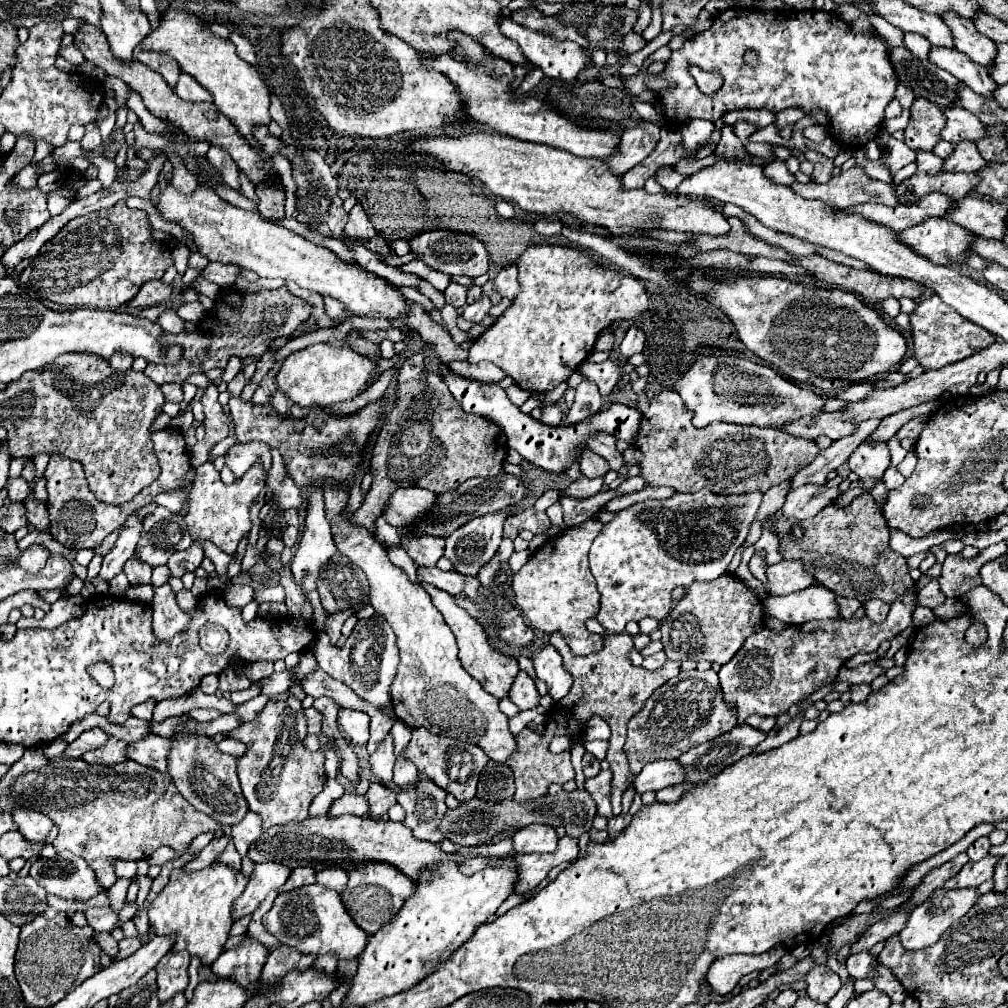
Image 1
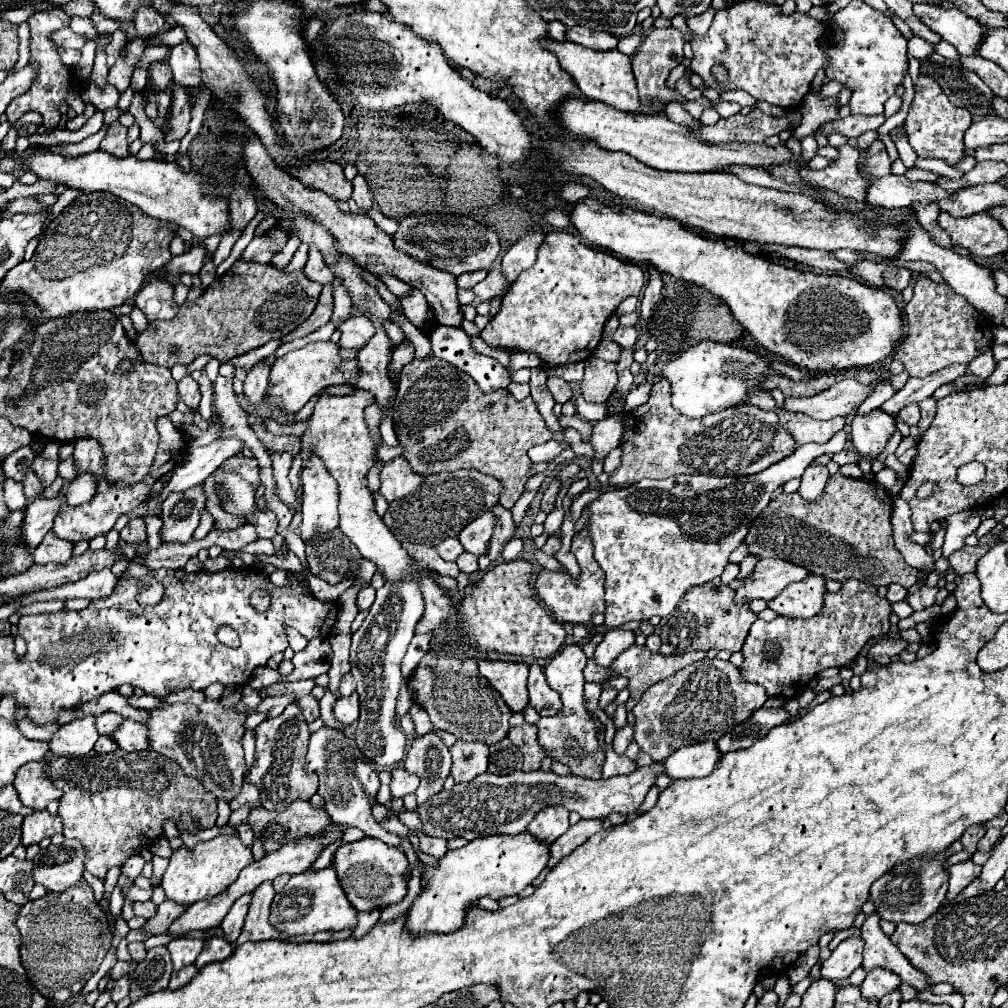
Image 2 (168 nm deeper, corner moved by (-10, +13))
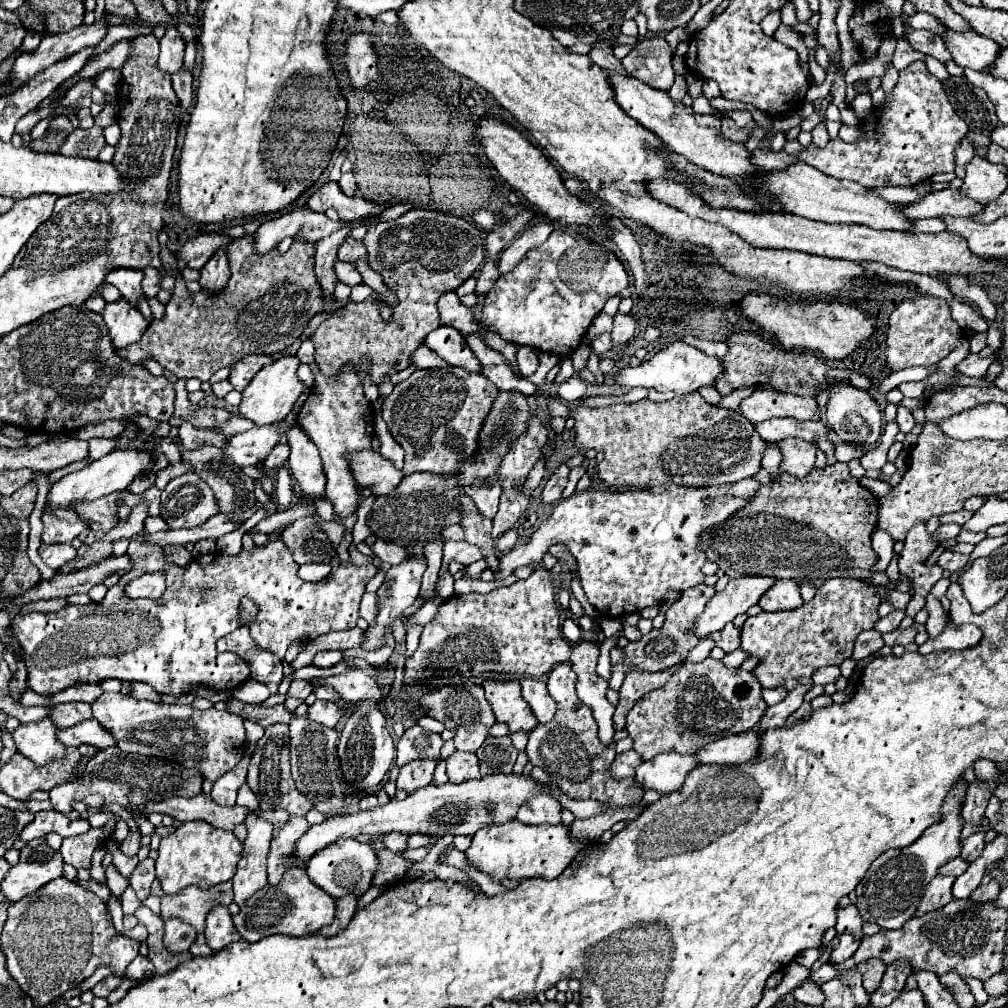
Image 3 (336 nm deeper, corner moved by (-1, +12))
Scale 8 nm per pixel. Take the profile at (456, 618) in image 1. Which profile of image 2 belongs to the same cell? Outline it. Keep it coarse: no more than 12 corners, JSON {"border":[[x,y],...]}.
{"border":[[480,660],[512,712],[528,706],[528,664]]}

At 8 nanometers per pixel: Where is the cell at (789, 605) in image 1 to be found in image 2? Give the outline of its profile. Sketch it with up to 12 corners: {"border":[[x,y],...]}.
{"border":[[808,576],[768,600],[786,618],[812,618],[826,594],[822,576]]}

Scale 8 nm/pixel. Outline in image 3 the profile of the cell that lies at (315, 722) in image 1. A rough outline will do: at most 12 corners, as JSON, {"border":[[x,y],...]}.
{"border":[[231,699],[229,711],[269,727],[289,723],[293,713],[284,704],[264,707]]}

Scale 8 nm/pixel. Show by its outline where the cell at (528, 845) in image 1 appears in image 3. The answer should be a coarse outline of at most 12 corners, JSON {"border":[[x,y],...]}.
{"border":[[547,795],[519,807],[525,825],[561,823],[561,803]]}

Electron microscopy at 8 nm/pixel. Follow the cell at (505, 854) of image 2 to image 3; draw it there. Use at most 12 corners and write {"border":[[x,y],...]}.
{"border":[[565,825],[479,829],[465,859],[495,881],[557,877],[581,851]]}

